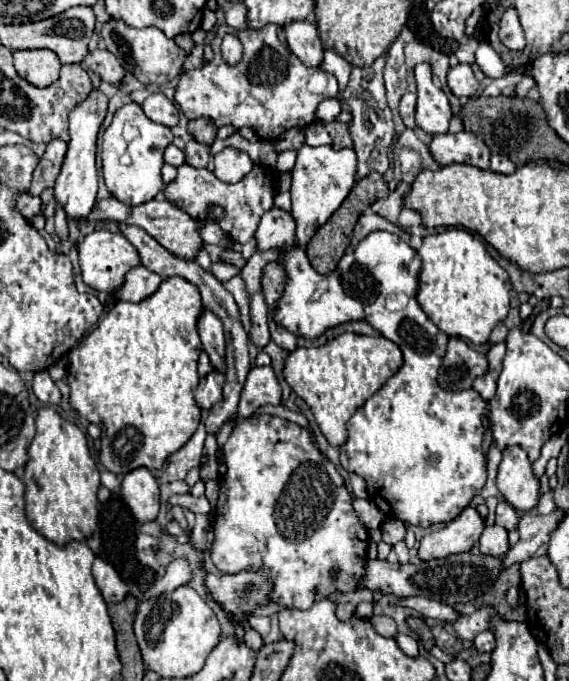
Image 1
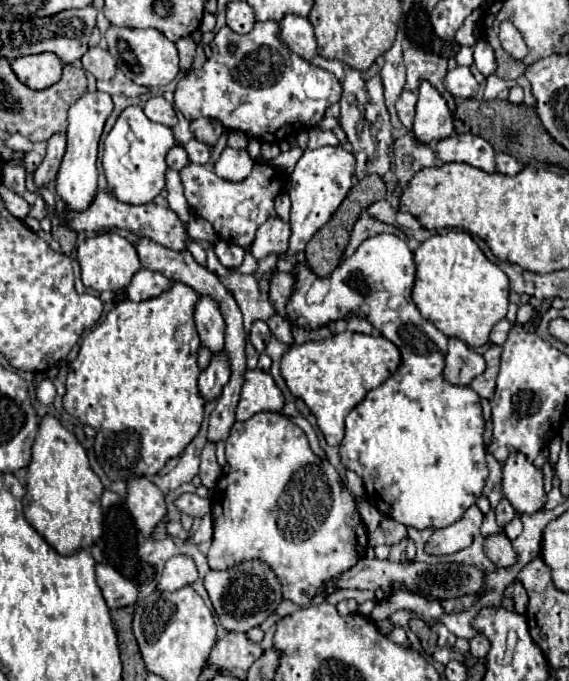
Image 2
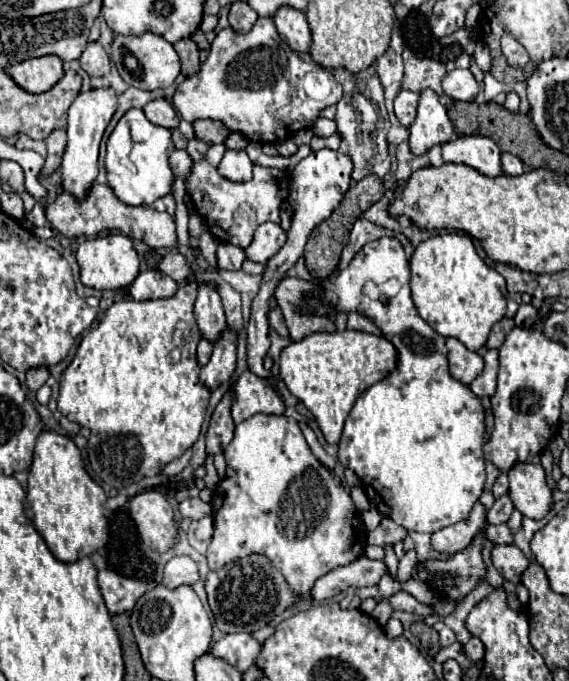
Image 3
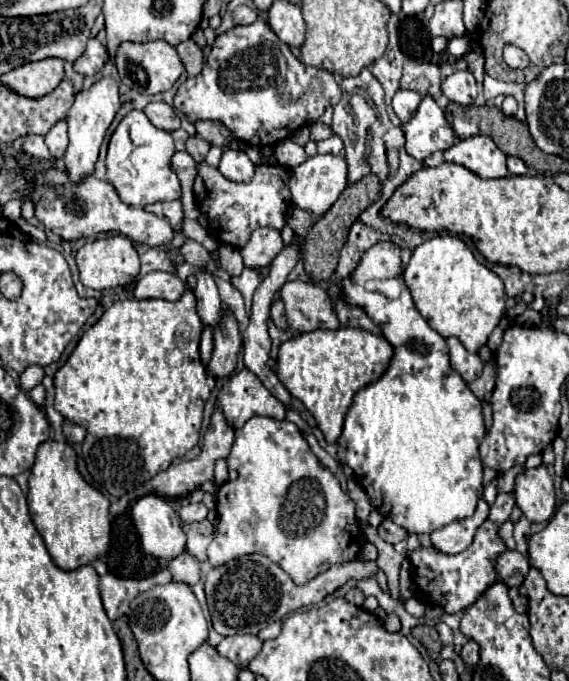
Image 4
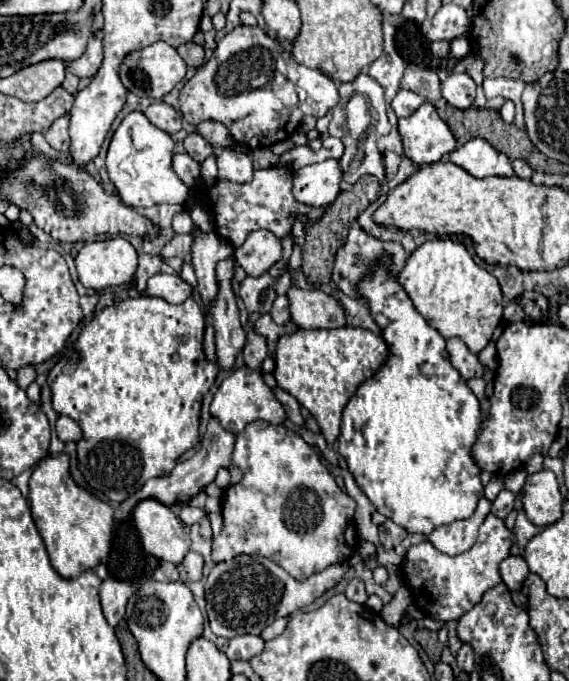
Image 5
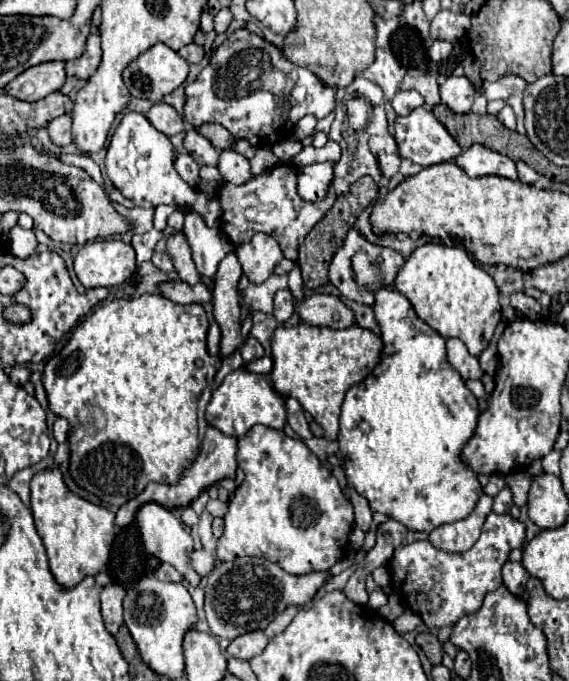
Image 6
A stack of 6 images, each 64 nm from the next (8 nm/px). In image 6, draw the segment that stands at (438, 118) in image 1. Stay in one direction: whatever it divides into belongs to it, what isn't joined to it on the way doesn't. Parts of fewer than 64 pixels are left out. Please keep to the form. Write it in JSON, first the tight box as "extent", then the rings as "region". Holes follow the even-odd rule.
{"extent":[394,108,462,168],"region":[[[416,108],[408,116],[396,118],[394,136],[396,136],[398,148],[400,148],[400,156],[412,160],[414,164],[420,164],[422,168],[432,166],[432,164],[440,164],[446,160],[454,160],[462,152],[462,148],[448,134],[444,124],[440,124],[438,118],[432,114],[432,110],[426,110],[426,108]]]}

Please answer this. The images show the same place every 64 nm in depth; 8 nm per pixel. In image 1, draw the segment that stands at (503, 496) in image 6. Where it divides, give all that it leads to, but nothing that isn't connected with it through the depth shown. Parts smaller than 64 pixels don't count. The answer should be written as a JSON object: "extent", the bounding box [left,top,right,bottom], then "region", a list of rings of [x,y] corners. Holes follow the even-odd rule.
{"extent":[496,502,518,530],"region":[[[500,502],[496,506],[496,524],[504,526],[506,530],[516,530],[518,528],[518,512],[508,504],[508,502]]]}

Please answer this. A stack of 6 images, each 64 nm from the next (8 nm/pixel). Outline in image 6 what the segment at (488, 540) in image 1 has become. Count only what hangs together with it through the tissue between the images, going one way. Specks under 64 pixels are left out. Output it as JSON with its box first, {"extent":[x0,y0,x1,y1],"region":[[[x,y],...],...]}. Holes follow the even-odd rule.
{"extent":[502,562,528,596],"region":[[[506,562],[502,566],[502,580],[504,586],[514,594],[520,596],[526,588],[526,580],[528,580],[528,572],[522,566],[522,562]]]}

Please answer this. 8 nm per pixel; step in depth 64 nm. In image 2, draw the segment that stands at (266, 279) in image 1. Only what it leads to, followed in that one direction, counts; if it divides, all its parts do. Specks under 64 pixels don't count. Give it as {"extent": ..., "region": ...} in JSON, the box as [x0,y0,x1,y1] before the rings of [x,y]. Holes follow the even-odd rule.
{"extent":[268,272,294,316],"region":[[[274,272],[270,278],[270,290],[268,290],[268,298],[276,310],[276,314],[284,316],[284,304],[288,300],[288,296],[292,294],[294,288],[294,276],[290,272]]]}

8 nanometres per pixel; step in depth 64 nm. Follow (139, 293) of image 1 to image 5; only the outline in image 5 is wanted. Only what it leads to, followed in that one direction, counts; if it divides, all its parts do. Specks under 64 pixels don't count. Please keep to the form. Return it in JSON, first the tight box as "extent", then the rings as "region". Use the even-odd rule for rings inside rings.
{"extent":[142,274,192,304],"region":[[[154,274],[146,282],[146,290],[142,296],[164,298],[170,304],[182,304],[192,294],[192,286],[188,286],[178,274]]]}

